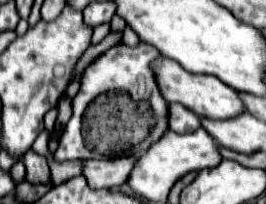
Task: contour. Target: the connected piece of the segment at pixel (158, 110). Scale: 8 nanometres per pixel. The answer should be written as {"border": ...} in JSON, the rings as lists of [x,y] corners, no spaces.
{"border":[[[119,42],[103,52],[95,62],[91,62],[85,68],[79,94],[73,98],[73,116],[61,134],[59,148],[53,154],[55,160],[119,158],[125,154],[133,156],[147,152],[149,146],[155,144],[165,134],[165,130],[169,130],[169,104],[163,100],[151,68],[151,62],[155,62],[159,56],[159,50],[155,50],[151,44],[141,42],[139,46],[127,46]]]}

